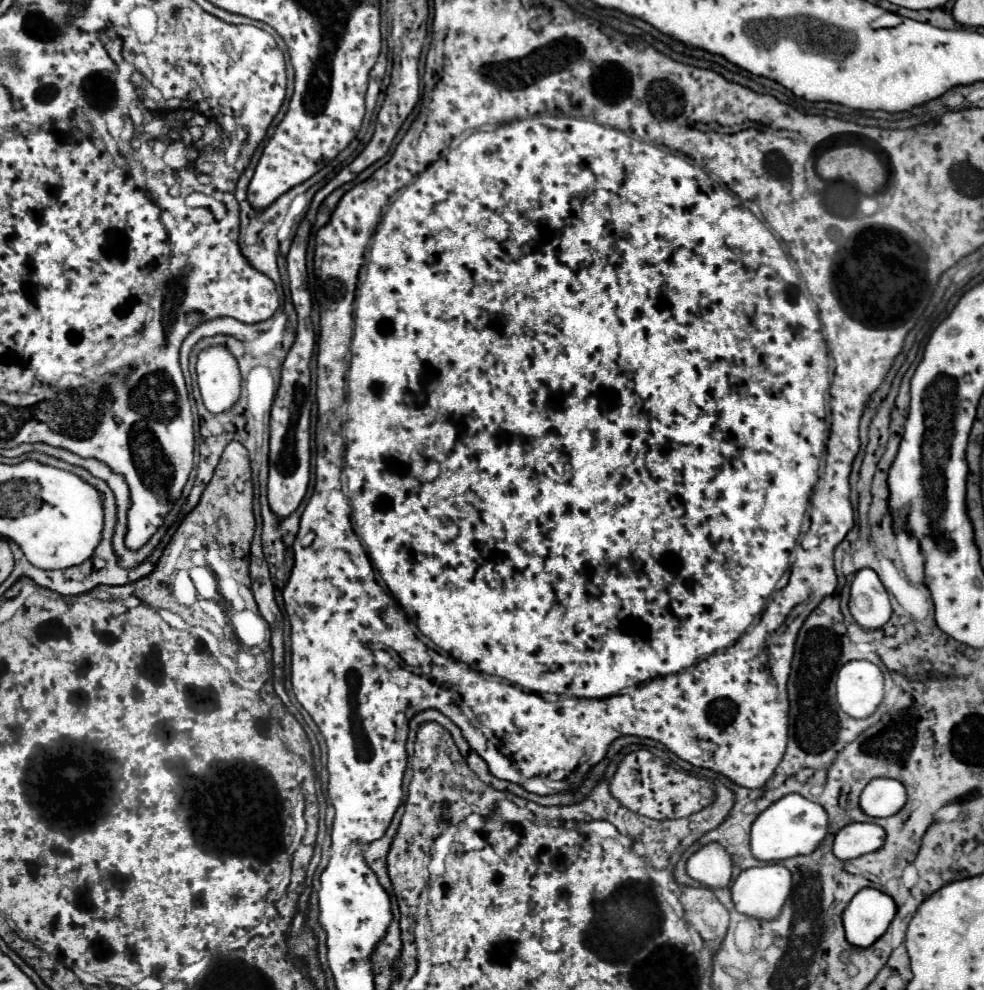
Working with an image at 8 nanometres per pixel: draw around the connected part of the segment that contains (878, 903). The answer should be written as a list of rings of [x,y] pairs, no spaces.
[[[874,887],[860,889],[842,913],[846,941],[858,949],[874,945],[886,933],[896,911],[898,907],[890,895]]]

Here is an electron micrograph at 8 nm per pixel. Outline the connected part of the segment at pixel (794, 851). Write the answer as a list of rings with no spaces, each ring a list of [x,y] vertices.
[[[790,793],[774,801],[766,811],[758,815],[750,833],[752,855],[760,861],[780,861],[798,855],[810,855],[828,833],[828,813],[822,805],[808,801],[798,793]]]

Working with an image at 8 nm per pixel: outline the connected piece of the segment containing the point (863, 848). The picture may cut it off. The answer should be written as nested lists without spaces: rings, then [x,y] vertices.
[[[850,823],[836,833],[834,855],[840,861],[856,859],[860,855],[880,849],[884,843],[884,829],[874,823]]]

